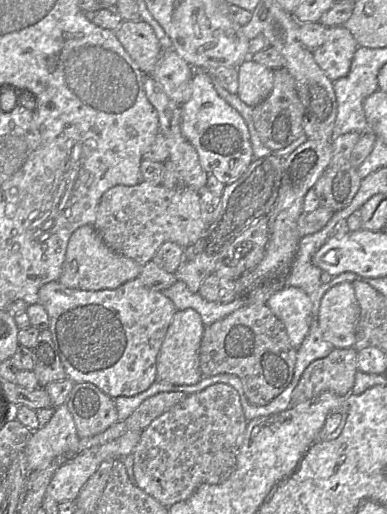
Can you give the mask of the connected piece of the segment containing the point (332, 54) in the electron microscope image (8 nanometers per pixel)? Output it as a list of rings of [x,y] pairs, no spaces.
[[[344,26],[327,27],[325,42],[312,51],[317,65],[332,81],[349,73],[358,44]]]

